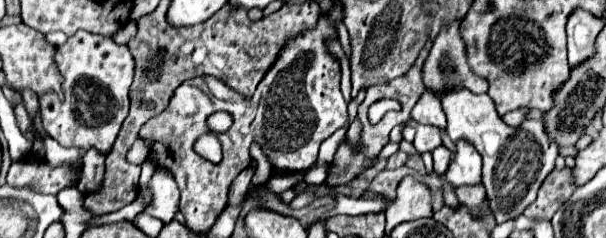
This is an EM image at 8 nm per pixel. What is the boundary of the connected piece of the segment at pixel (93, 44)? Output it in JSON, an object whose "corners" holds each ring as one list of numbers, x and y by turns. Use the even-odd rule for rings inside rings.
{"corners":[[78,31,58,47,56,63,64,77,64,101,52,93,40,97,40,117,46,133,64,147,80,147,82,151,96,147,108,153,128,115,128,89,134,75,132,53,126,45,118,45,112,39]]}

